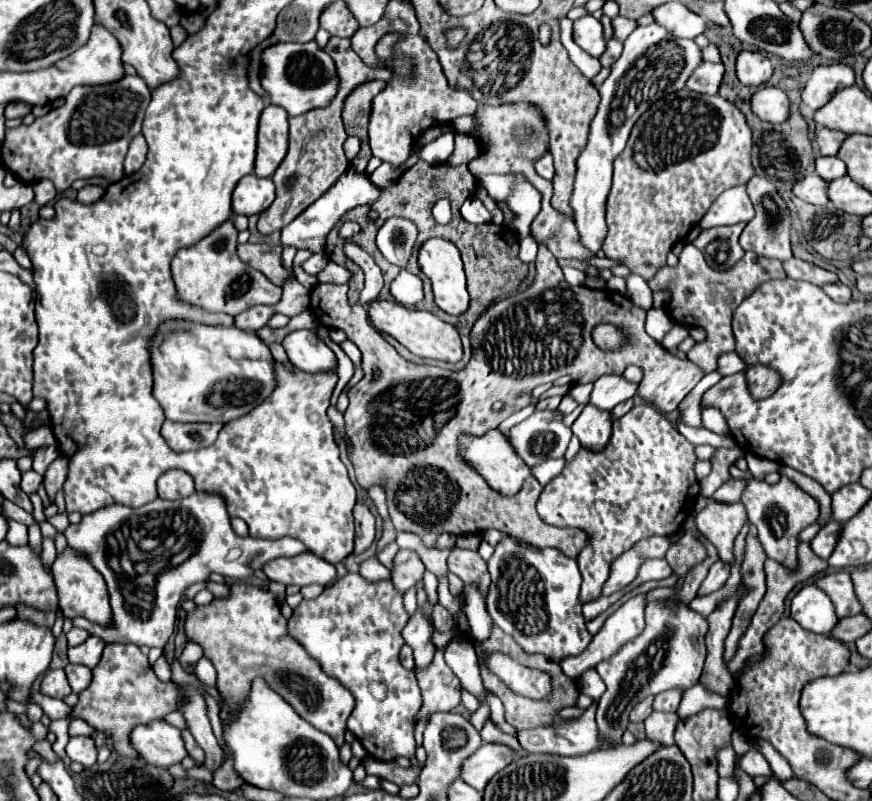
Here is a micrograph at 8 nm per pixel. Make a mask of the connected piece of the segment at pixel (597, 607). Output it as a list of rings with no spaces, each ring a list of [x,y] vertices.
[[[622,590],[620,592],[616,592],[616,594],[610,594],[610,596],[600,596],[598,600],[590,600],[590,602],[586,602],[584,604],[584,618],[586,620],[592,620],[592,618],[596,618],[600,612],[604,612],[608,606],[612,606],[616,600],[620,600],[622,598]]]

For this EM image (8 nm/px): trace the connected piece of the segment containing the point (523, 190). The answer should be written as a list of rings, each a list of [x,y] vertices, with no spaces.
[[[478,176],[478,182],[488,190],[496,202],[506,202],[516,214],[512,230],[518,238],[530,236],[532,218],[540,212],[540,194],[534,194],[522,176]]]

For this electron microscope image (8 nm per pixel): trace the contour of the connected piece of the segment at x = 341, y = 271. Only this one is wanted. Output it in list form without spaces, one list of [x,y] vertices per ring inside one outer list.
[[[332,261],[317,275],[319,283],[348,284],[352,280],[352,272],[346,266]]]

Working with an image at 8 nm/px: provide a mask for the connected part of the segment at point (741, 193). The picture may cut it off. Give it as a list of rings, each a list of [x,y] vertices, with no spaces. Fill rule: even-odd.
[[[734,186],[724,190],[706,216],[700,220],[700,228],[712,228],[712,226],[722,226],[722,224],[738,224],[738,222],[748,222],[754,216],[752,202],[746,194],[746,186]]]

